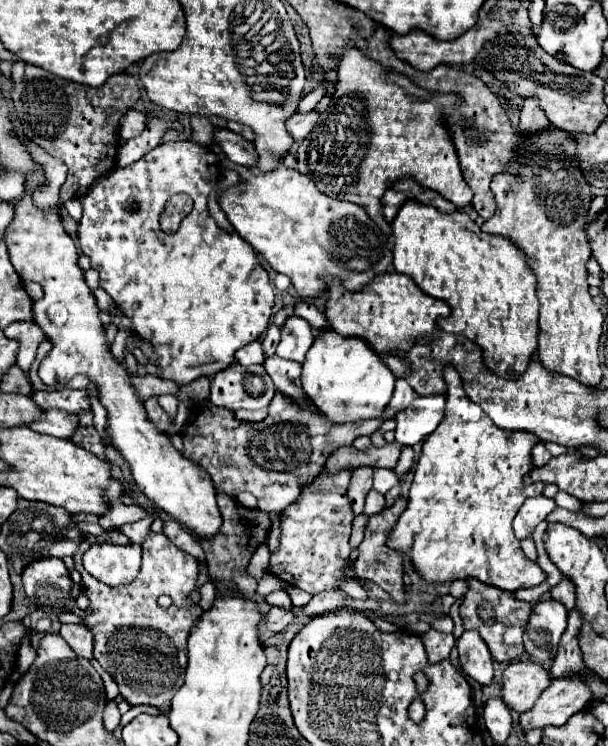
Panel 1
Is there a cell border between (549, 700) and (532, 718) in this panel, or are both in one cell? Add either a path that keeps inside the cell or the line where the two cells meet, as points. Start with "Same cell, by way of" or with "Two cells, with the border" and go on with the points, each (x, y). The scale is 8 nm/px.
Same cell, by way of (538, 710)

